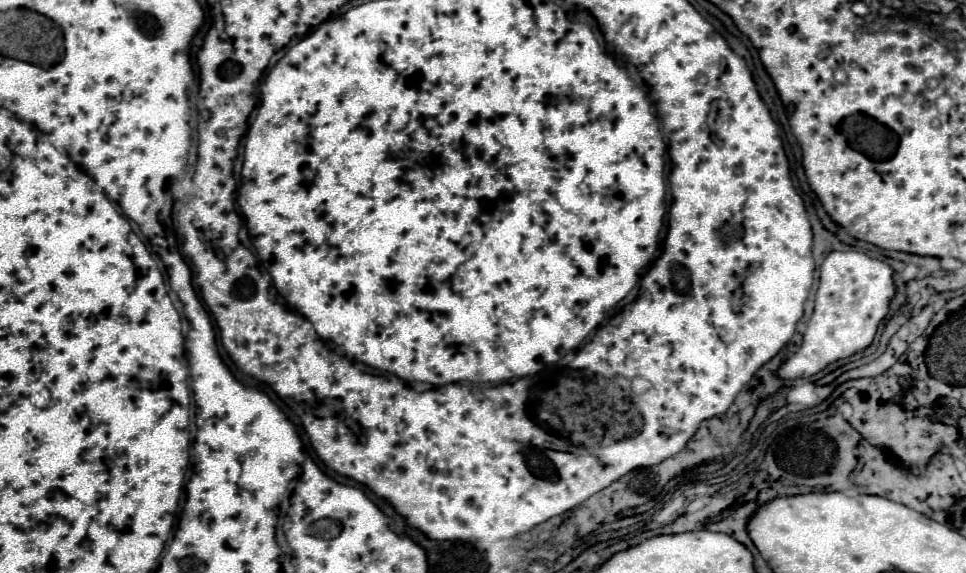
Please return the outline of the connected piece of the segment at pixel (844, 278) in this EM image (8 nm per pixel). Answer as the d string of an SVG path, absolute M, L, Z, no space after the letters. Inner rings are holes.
M831 252L831 254L823 260L823 263L819 267L819 285L817 286L818 288L815 296L814 298L809 298L814 300L814 311L812 313L811 320L807 322L807 328L803 336L803 344L801 344L799 352L797 352L797 354L793 354L793 356L791 356L791 358L789 358L789 360L787 360L787 362L779 368L779 376L781 376L781 378L801 378L801 376L813 376L813 374L817 374L819 370L823 370L827 364L831 364L831 362L835 362L835 360L839 360L839 358L847 358L847 356L851 356L851 354L855 354L855 352L859 352L859 350L867 348L867 346L871 344L873 336L875 336L875 330L877 330L879 322L881 322L881 320L885 318L885 314L887 314L887 308L889 308L891 298L895 296L895 286L893 286L891 274L893 274L893 270L891 270L887 264L883 264L883 262L879 262L879 260L873 260L873 258L869 258L867 254L861 254L861 252Z

